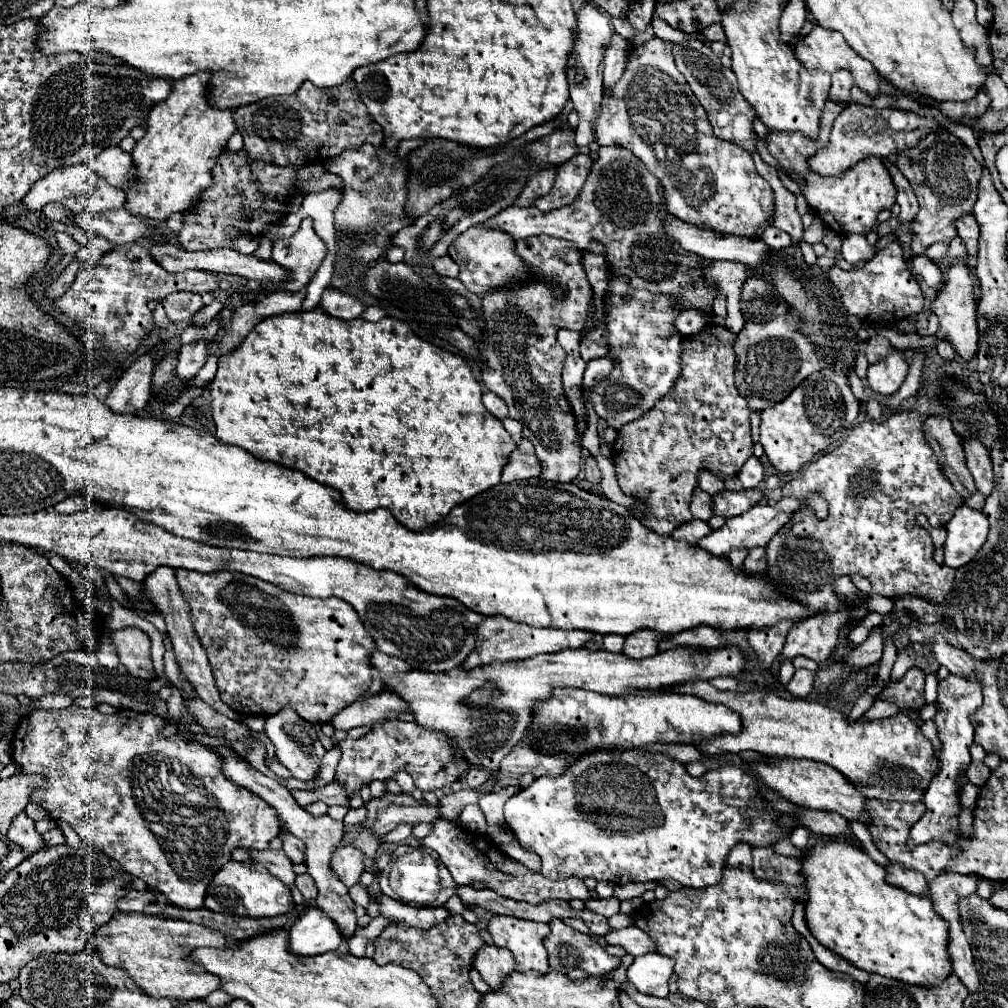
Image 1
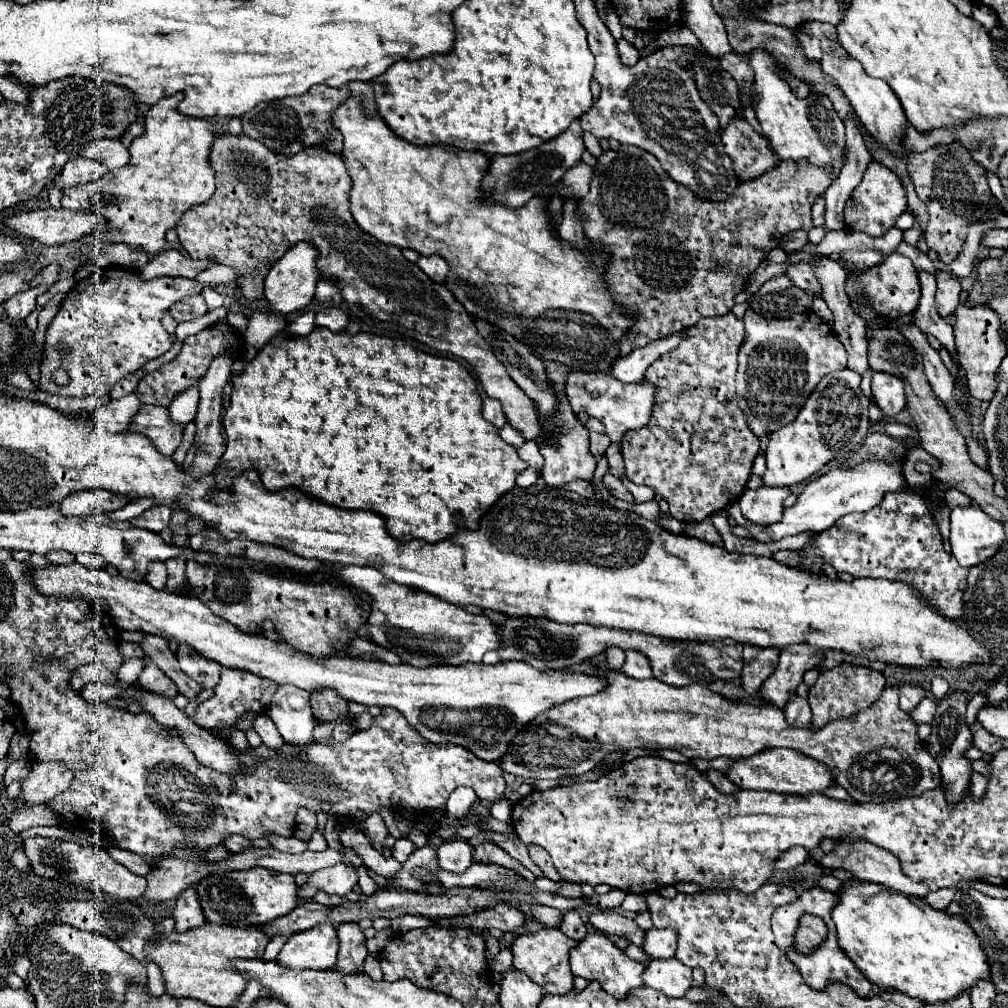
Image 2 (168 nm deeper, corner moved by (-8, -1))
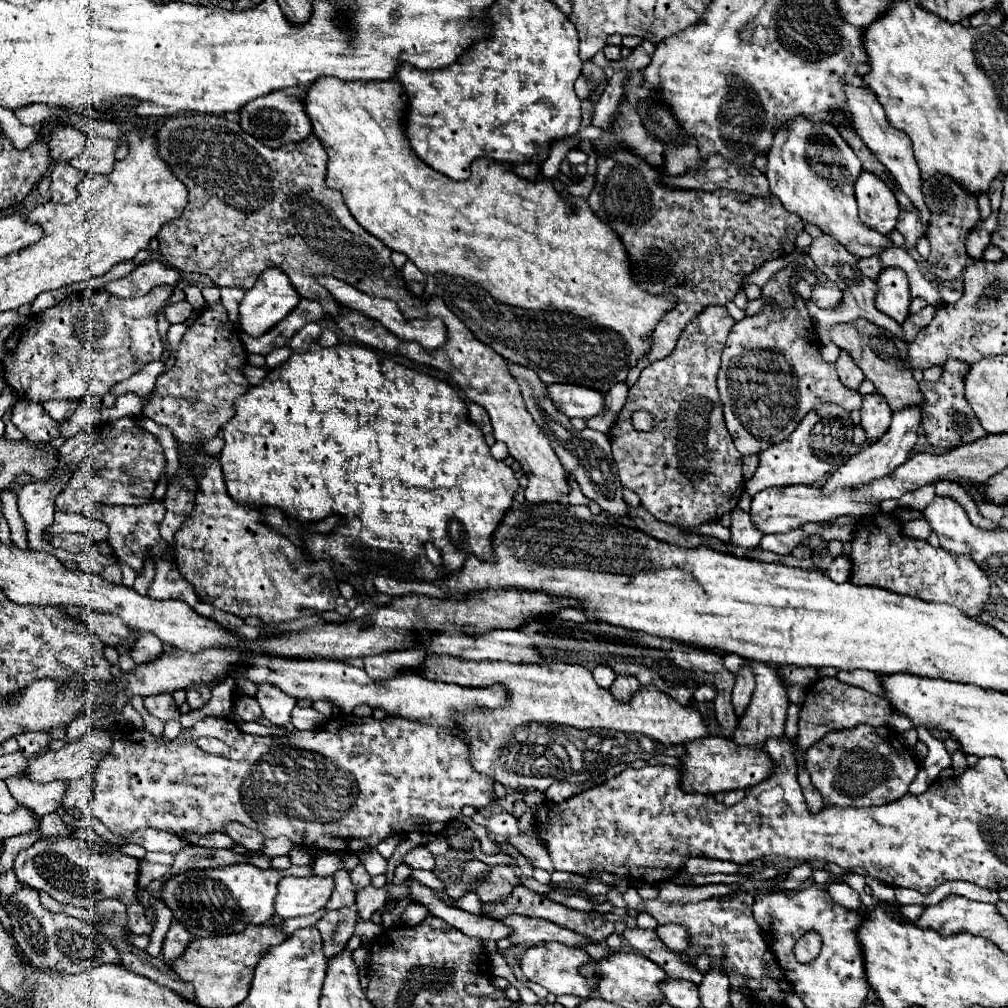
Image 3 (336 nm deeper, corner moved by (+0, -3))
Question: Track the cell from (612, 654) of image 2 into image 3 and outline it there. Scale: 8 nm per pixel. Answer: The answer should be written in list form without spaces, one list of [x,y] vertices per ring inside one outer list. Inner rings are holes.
[[[597,666],[593,670],[593,678],[595,678],[599,688],[607,690],[613,684],[613,680],[615,680],[615,672],[609,672],[609,668],[605,668],[605,666]]]

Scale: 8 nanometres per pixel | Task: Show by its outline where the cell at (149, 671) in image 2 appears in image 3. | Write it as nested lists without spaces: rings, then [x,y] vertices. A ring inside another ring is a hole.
[[[171,694],[147,696],[147,698],[145,698],[145,710],[147,710],[151,716],[155,716],[155,718],[159,718],[159,720],[163,720],[163,722],[179,720],[179,716],[181,716],[181,712],[179,712],[179,708],[175,706]]]

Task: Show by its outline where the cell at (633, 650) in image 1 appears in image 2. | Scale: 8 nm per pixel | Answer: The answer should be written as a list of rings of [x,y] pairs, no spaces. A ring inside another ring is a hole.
[[[629,650],[627,652],[627,660],[625,660],[621,672],[629,674],[633,678],[651,678],[649,658],[645,654],[639,654],[637,650]]]

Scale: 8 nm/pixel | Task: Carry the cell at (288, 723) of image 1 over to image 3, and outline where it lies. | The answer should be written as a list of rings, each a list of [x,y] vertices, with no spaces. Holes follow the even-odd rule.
[[[263,682],[263,684],[259,684],[259,692],[255,698],[261,704],[263,716],[267,720],[271,720],[273,724],[279,724],[279,726],[289,724],[291,710],[297,704],[297,700],[293,696],[285,694],[283,690],[279,690],[277,686],[273,686],[269,682]]]

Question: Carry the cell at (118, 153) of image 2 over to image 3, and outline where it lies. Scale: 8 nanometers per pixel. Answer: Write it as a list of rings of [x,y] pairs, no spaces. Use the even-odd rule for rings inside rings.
[[[63,126],[63,128],[53,128],[45,144],[53,160],[71,160],[81,154],[83,146],[87,144],[87,136],[81,134],[79,130],[73,130],[71,126]]]

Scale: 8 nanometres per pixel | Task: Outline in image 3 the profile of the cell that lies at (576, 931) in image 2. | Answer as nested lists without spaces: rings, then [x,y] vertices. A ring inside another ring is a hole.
[[[585,944],[585,946],[581,946],[585,952],[589,952],[589,956],[593,958],[593,960],[603,960],[603,958],[607,958],[607,956],[613,956],[613,952],[609,950],[609,948],[603,948],[603,946],[597,946],[597,944]]]

